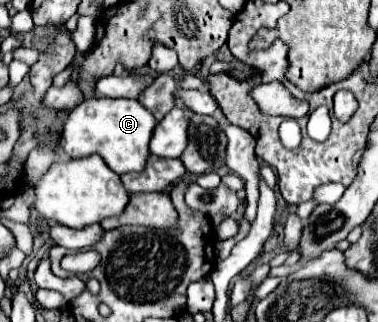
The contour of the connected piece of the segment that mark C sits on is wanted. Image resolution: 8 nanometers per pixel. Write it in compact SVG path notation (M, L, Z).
M93 97L85 99L81 105L71 109L65 129L61 147L69 157L89 157L93 153L99 153L105 163L119 175L129 171L141 171L145 169L149 153L149 139L153 135L153 129L157 125L157 119L153 113L149 113L139 101L135 99L103 99Z

